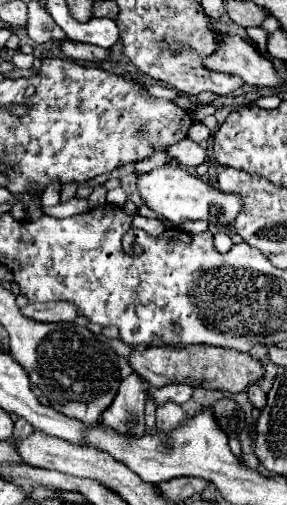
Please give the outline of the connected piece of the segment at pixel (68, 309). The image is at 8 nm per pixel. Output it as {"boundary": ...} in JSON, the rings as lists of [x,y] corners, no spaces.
{"boundary":[[[46,302],[46,304],[28,304],[22,308],[26,318],[38,322],[72,322],[76,318],[74,304],[68,302]]]}

